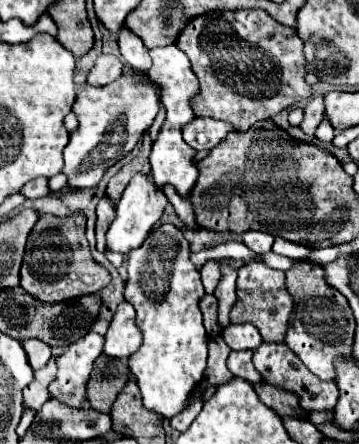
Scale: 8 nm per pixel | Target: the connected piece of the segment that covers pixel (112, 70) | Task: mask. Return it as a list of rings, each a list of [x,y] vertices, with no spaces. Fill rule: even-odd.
[[[99,55],[87,75],[87,83],[95,87],[103,87],[115,81],[115,77],[119,77],[121,73],[123,73],[123,65],[115,55]]]

